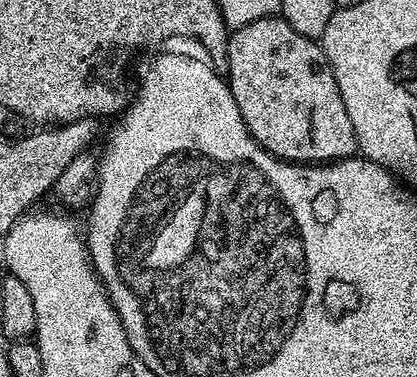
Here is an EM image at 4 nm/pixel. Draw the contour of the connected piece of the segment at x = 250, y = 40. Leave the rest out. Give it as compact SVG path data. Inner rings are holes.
M281 16L256 19L233 30L226 42L225 72L232 99L236 99L236 107L240 107L248 131L262 149L279 161L320 165L355 156L358 147L356 131L352 131L352 119L348 119L344 99L340 99L340 87L336 87L336 75L332 75L332 67L321 44L315 38L300 35L300 31L292 28Z

